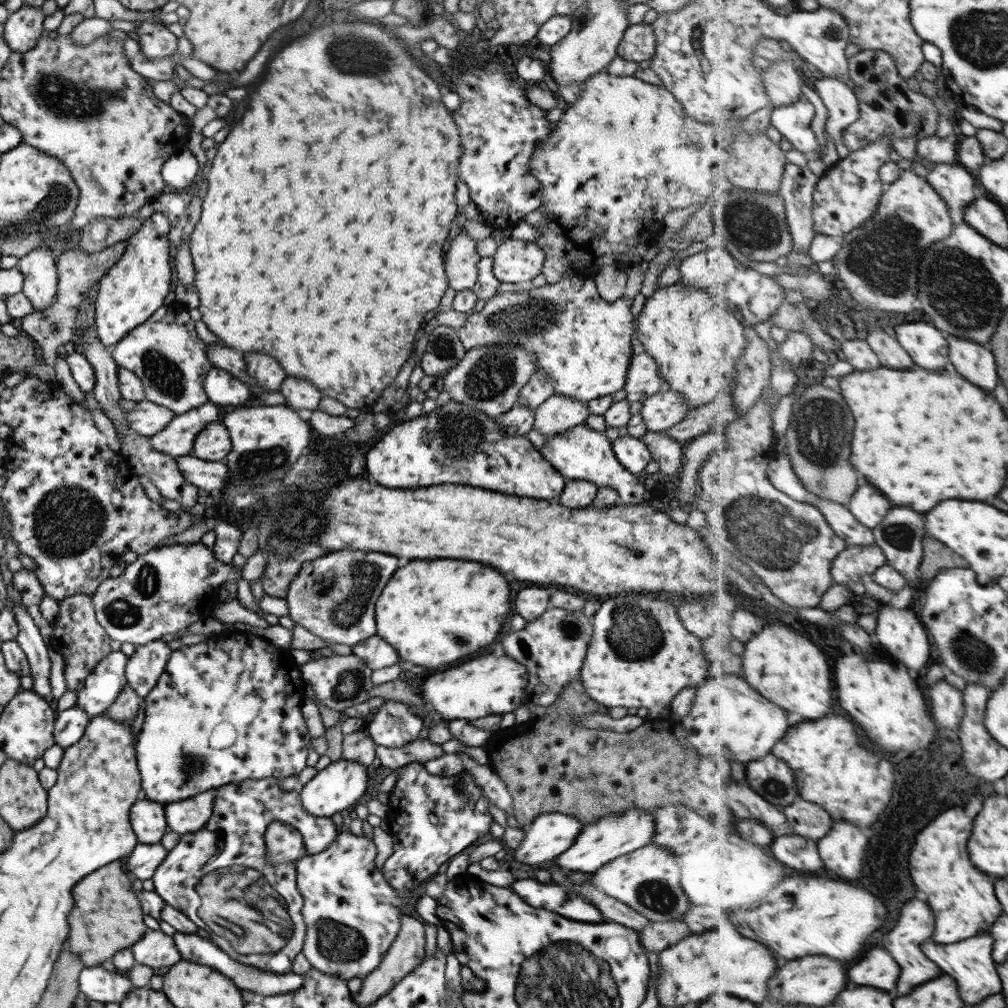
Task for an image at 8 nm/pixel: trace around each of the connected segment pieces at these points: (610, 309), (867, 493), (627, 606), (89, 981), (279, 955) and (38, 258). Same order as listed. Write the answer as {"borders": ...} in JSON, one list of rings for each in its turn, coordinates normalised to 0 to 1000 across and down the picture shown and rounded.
{"borders":[[[[577,274],[556,277],[551,282],[537,286],[510,290],[502,289],[482,299],[476,310],[464,313],[454,332],[460,345],[480,345],[488,341],[508,341],[522,349],[529,349],[533,355],[533,367],[542,368],[549,377],[551,390],[583,400],[617,387],[627,353],[627,331],[631,329],[631,317],[627,313],[627,299],[617,295],[611,300],[601,300],[594,296],[587,277],[578,278]]],[[[857,474],[857,480],[853,482],[853,488],[848,490],[842,503],[853,518],[864,525],[871,524],[887,504],[883,494],[879,494],[877,488],[871,488],[869,482],[863,482],[859,474]]],[[[648,588],[614,589],[597,597],[586,613],[589,629],[575,673],[583,690],[593,698],[604,703],[642,702],[646,711],[652,711],[663,702],[675,685],[695,679],[708,663],[701,656],[696,636],[677,621],[669,601],[663,595],[653,594]]],[[[101,957],[83,959],[78,966],[78,981],[88,993],[119,995],[132,981],[131,974],[125,966],[107,963]]],[[[262,773],[262,774],[242,774],[240,776],[229,777],[222,781],[214,783],[214,793],[212,793],[212,806],[208,810],[208,813],[203,818],[203,821],[196,826],[185,826],[180,828],[179,833],[175,839],[167,844],[165,851],[160,855],[160,858],[155,862],[155,865],[150,871],[153,874],[153,884],[159,889],[166,897],[176,901],[179,905],[182,905],[192,917],[195,917],[197,921],[206,922],[210,928],[210,934],[216,938],[228,950],[235,952],[243,957],[256,959],[262,964],[271,964],[274,966],[286,966],[290,965],[290,954],[294,950],[295,946],[302,944],[301,937],[305,926],[305,919],[299,903],[302,893],[298,889],[295,874],[295,861],[292,858],[272,859],[268,855],[264,855],[263,852],[263,826],[266,819],[270,815],[277,814],[280,816],[288,817],[292,819],[296,825],[300,828],[303,844],[306,849],[312,848],[315,845],[321,845],[334,830],[335,821],[331,819],[331,815],[327,812],[313,812],[308,810],[306,806],[302,806],[297,788],[297,782],[284,786],[278,782],[278,773]]],[[[42,244],[25,252],[16,263],[23,275],[23,292],[36,309],[48,308],[58,289],[57,262],[51,247]]]]}

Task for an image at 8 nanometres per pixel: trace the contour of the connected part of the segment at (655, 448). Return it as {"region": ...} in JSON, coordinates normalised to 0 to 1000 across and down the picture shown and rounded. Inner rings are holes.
{"region":[[[643,426],[635,436],[644,444],[646,454],[654,459],[658,471],[666,473],[671,469],[675,470],[679,459],[677,445],[679,440],[675,440],[667,434],[662,434],[656,428],[651,429]]]}

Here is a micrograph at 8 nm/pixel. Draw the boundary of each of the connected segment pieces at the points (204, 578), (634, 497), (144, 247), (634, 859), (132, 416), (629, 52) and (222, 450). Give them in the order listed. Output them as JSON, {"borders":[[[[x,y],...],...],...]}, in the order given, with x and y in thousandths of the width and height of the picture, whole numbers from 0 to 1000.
{"borders":[[[[200,538],[175,539],[137,551],[120,570],[102,575],[90,596],[96,616],[110,635],[137,641],[210,611],[212,600],[219,595],[219,579],[238,572],[239,566],[232,564],[230,560],[218,558],[211,546]]],[[[580,420],[571,422],[562,429],[541,436],[535,446],[538,452],[563,477],[582,476],[595,483],[613,487],[615,499],[639,500],[639,481],[633,473],[620,465],[609,450],[607,439],[597,428],[589,428]]],[[[151,211],[143,217],[141,224],[126,238],[125,248],[98,279],[95,302],[91,307],[97,336],[105,345],[111,344],[127,329],[138,324],[151,314],[161,304],[171,288],[172,263],[169,259],[168,216],[161,211]]],[[[646,835],[603,854],[591,864],[591,869],[587,867],[587,877],[593,877],[601,889],[622,897],[646,914],[677,914],[687,897],[676,880],[676,868],[672,849],[661,840]]],[[[144,395],[135,400],[132,407],[125,410],[125,417],[132,428],[150,434],[163,427],[173,413],[173,409],[167,405],[159,404],[159,401],[153,401]]],[[[641,23],[625,25],[618,34],[612,55],[623,62],[639,62],[650,55],[651,37],[648,28]]],[[[220,418],[207,419],[194,434],[190,450],[200,456],[220,457],[229,447],[229,435]]]]}

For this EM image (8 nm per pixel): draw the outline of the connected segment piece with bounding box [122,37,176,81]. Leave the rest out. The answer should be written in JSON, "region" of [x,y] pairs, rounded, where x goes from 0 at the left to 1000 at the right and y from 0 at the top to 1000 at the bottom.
{"region":[[[129,37],[121,41],[122,52],[126,56],[129,67],[146,79],[169,79],[174,77],[174,64],[170,56],[165,58],[147,60],[138,52],[138,43]]]}

